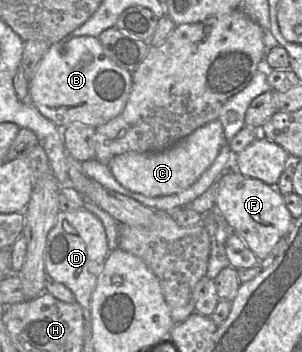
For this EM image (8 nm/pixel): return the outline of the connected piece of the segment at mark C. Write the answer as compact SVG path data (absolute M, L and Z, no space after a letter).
M219 120L211 121L171 147L154 153L128 151L113 157L107 164L115 179L126 189L147 197L179 193L191 186L213 163L226 143Z

